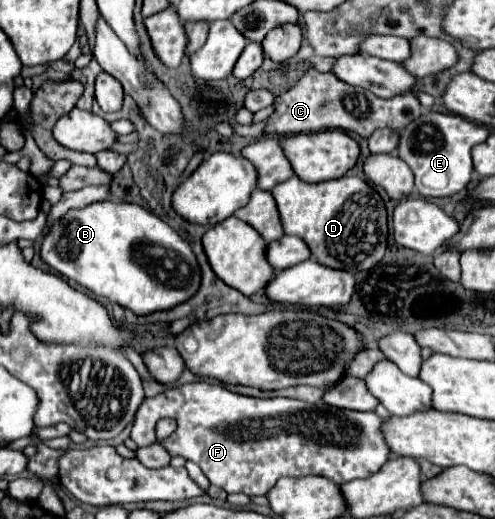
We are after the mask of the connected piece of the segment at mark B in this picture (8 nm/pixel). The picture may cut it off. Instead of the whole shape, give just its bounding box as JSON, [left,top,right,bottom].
[40,201,200,315]

